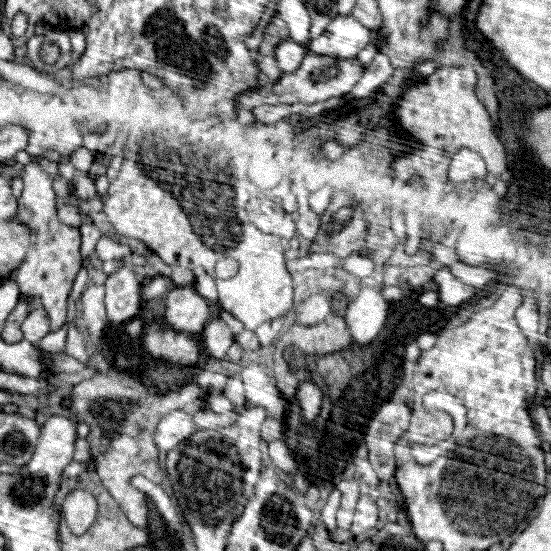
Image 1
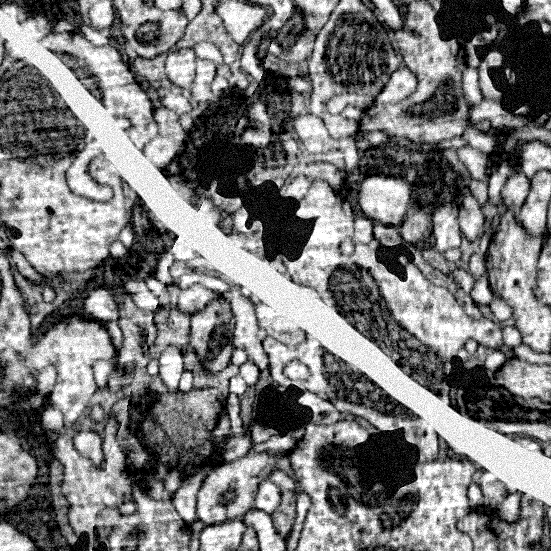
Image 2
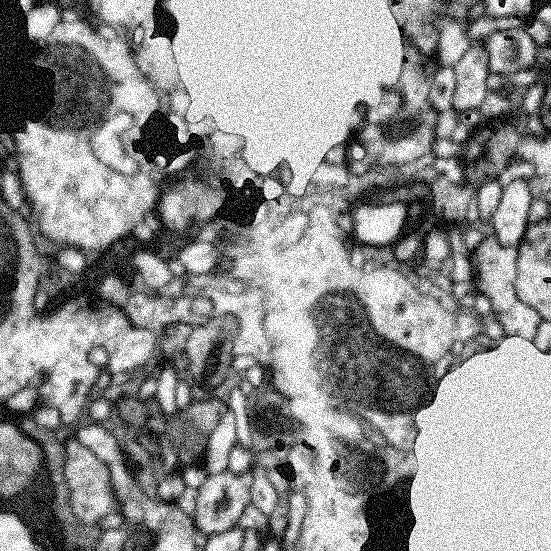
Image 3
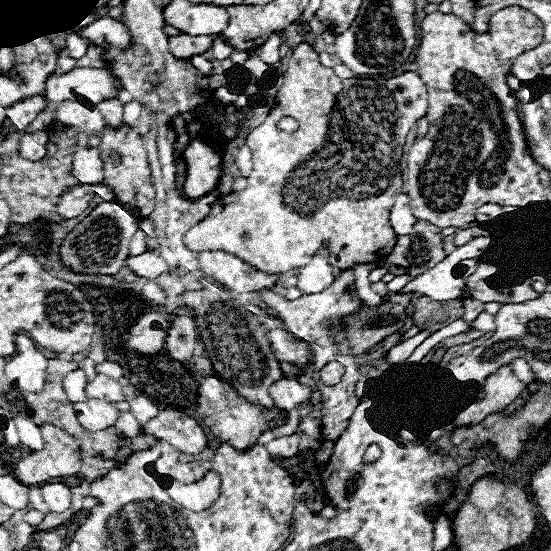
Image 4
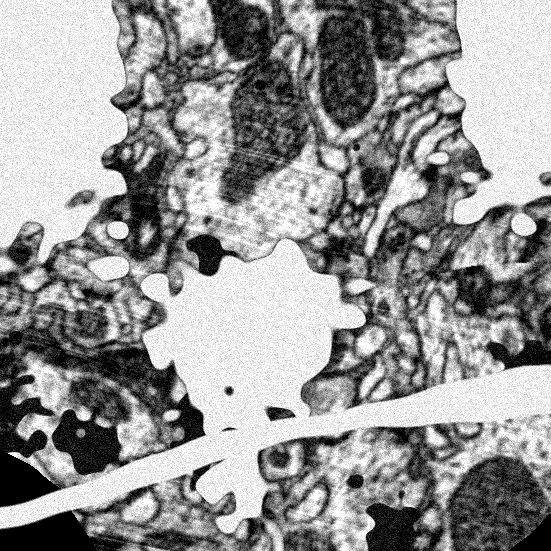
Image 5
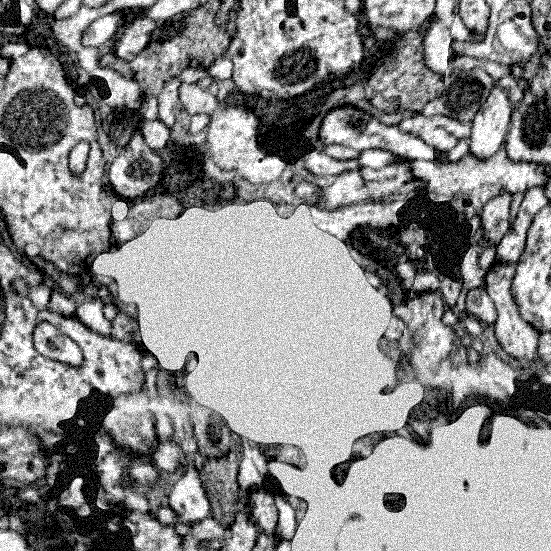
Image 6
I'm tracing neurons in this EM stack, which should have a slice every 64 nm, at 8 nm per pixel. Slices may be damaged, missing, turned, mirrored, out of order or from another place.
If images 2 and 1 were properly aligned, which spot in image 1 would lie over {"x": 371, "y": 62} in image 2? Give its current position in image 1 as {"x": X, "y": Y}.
{"x": 192, "y": 459}

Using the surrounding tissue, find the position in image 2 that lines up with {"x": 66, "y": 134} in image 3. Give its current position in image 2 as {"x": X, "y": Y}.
{"x": 41, "y": 167}

